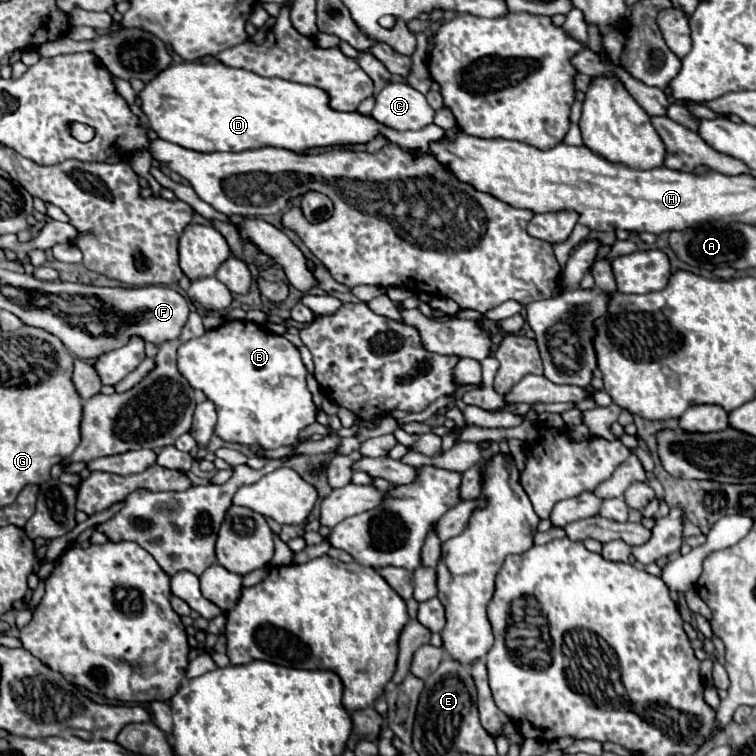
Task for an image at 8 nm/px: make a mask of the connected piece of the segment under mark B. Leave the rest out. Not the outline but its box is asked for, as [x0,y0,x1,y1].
[177,320,317,450]

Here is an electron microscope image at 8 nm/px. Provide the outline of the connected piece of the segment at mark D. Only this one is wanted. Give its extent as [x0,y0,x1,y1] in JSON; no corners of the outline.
[137,62,443,152]

